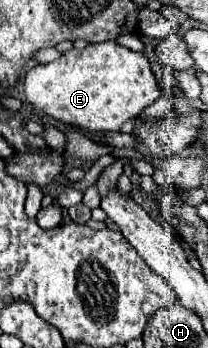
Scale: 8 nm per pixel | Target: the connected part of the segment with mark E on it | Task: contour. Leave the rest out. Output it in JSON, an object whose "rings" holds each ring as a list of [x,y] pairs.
{"rings":[[[115,41],[71,49],[53,63],[35,65],[25,75],[27,103],[51,119],[91,133],[119,131],[125,121],[139,117],[143,109],[159,97],[161,89],[151,73],[147,57],[125,49]]]}

